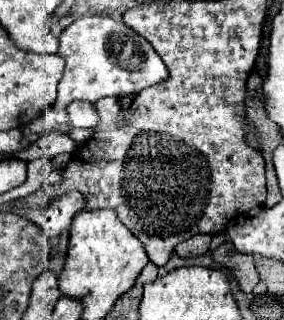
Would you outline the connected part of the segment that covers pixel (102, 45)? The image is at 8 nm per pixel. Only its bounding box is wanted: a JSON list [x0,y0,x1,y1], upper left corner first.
[25,16,167,134]

